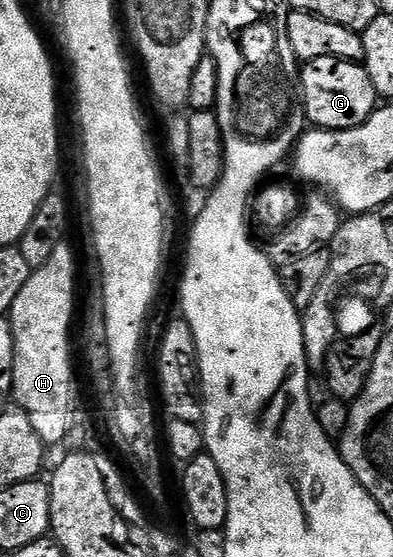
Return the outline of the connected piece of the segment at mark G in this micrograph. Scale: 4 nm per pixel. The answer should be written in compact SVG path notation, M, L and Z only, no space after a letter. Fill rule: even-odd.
M336 57L308 61L298 74L297 89L301 94L301 108L306 120L316 129L355 129L369 120L377 108L373 83L366 68L358 61Z

